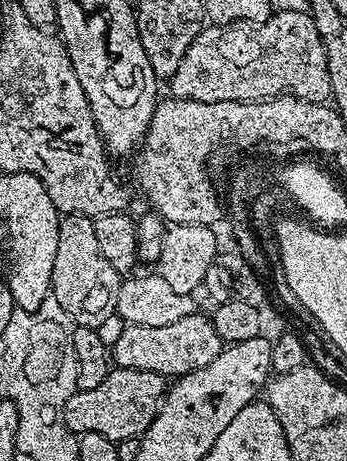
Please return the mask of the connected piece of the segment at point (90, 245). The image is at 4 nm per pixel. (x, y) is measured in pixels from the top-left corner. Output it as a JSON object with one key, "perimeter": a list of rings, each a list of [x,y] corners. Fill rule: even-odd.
{"perimeter":[[[78,213],[62,216],[58,231],[59,245],[55,250],[54,270],[50,275],[51,295],[78,326],[96,329],[117,312],[122,274],[111,267],[107,259],[103,259],[92,217],[84,217]]]}

